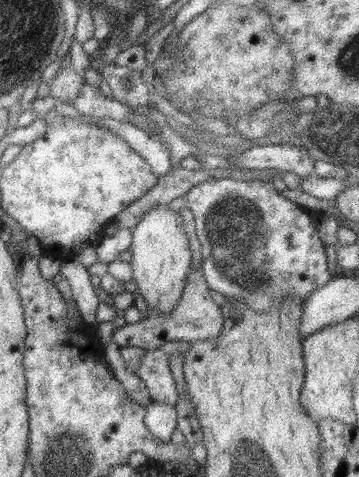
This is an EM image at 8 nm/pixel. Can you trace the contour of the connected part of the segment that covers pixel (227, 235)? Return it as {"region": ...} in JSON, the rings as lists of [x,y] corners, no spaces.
{"region":[[[222,178],[219,183],[202,182],[193,186],[185,196],[201,241],[201,270],[210,289],[224,297],[236,298],[252,309],[262,311],[270,309],[284,296],[306,301],[312,291],[322,287],[332,277],[328,271],[326,245],[318,235],[314,219],[300,205],[280,195],[269,181]]]}

